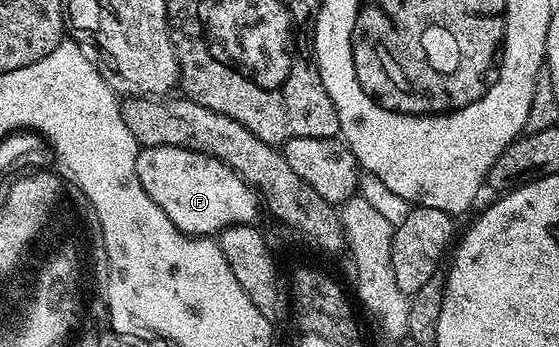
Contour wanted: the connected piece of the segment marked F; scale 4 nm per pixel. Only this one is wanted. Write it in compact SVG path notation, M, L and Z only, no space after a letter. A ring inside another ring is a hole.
M149 146L137 155L137 179L182 233L196 237L218 235L231 225L255 225L261 197L226 162L181 146Z

